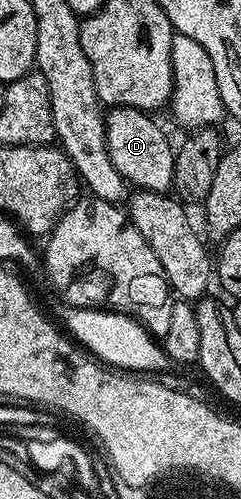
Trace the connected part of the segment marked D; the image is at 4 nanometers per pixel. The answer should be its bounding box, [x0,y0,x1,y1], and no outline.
[103,107,176,193]

